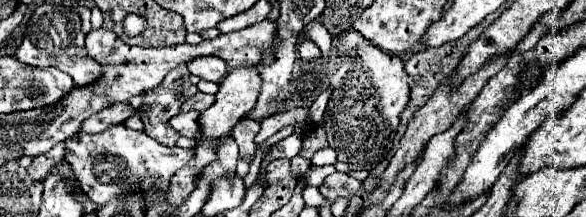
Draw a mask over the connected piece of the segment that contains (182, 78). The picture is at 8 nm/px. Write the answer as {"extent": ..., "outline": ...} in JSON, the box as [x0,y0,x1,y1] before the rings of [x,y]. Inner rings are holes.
{"extent":[139,65,197,147],"outline":[[[179,65],[167,73],[167,77],[155,89],[145,92],[139,117],[145,123],[145,133],[155,137],[159,143],[173,147],[181,137],[167,123],[173,115],[181,111],[181,105],[197,93],[197,87],[191,85],[187,66]]]}

